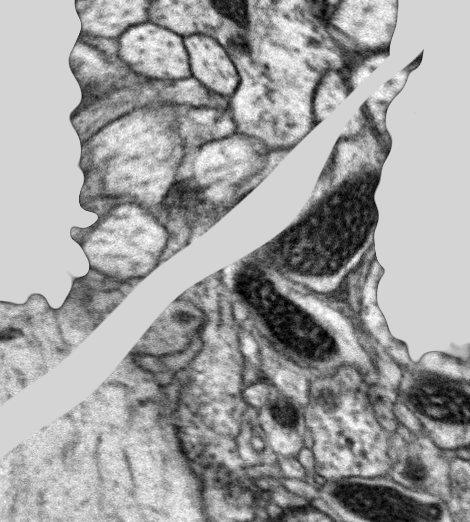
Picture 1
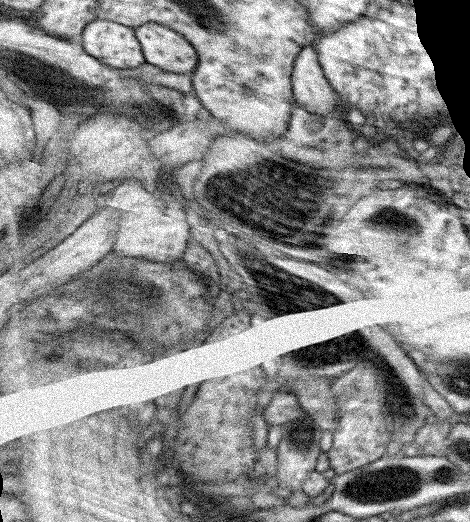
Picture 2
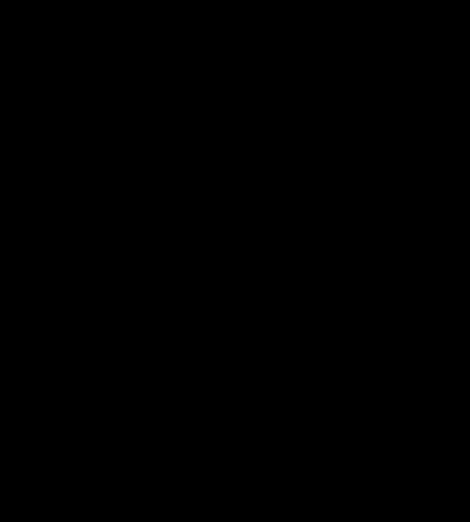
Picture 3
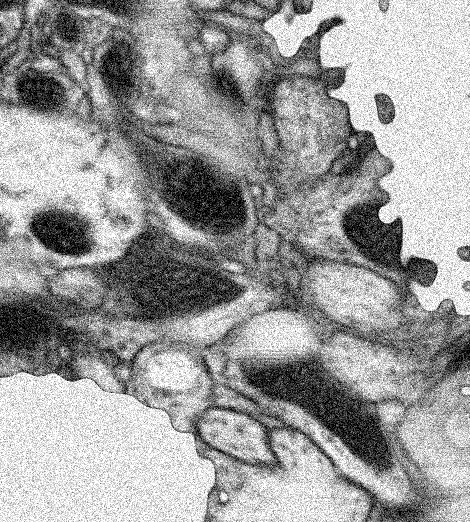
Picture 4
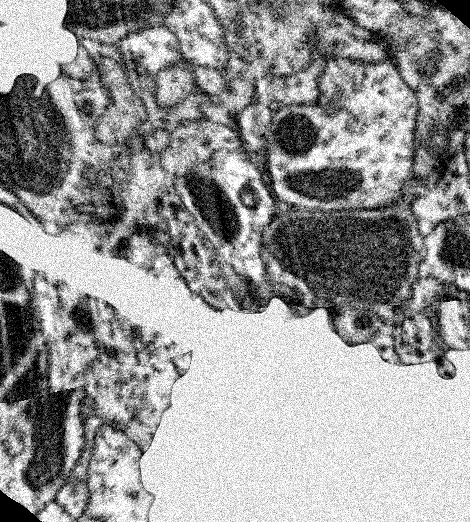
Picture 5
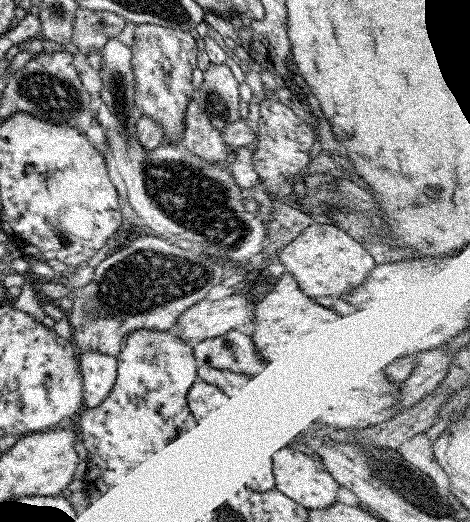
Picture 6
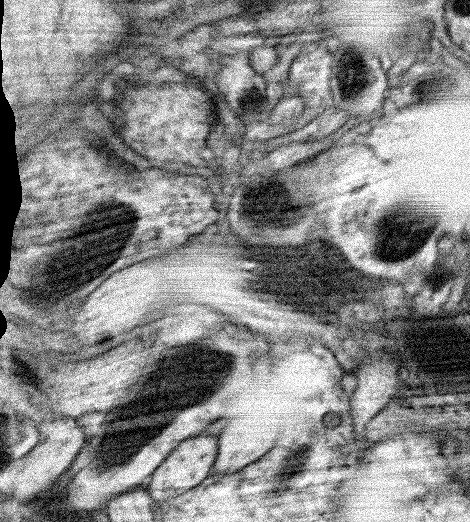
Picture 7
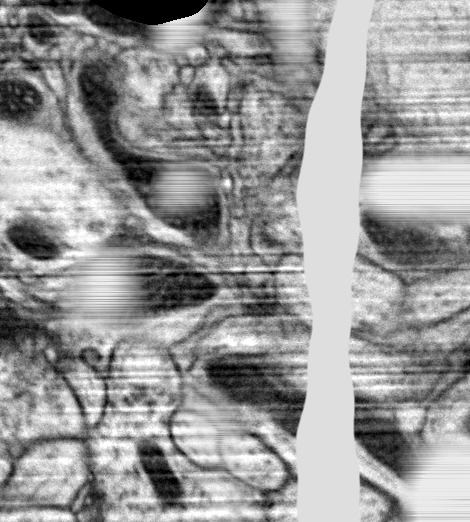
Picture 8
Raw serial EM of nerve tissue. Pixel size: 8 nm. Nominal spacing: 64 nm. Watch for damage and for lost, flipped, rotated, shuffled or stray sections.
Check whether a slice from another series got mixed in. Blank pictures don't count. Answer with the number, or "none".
5

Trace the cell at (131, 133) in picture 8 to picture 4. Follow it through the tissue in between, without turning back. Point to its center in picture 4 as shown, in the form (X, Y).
(155, 113)

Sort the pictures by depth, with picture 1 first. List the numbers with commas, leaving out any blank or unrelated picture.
1, 6, 2, 8, 4, 7

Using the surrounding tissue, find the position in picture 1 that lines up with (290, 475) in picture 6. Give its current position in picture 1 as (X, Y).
(167, 52)

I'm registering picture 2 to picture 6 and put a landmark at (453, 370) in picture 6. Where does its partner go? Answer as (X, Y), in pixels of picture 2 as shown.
(70, 207)

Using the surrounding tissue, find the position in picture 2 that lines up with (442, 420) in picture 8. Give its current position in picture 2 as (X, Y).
(16, 133)

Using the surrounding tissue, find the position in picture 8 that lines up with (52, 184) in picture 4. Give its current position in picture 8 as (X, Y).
(21, 190)

